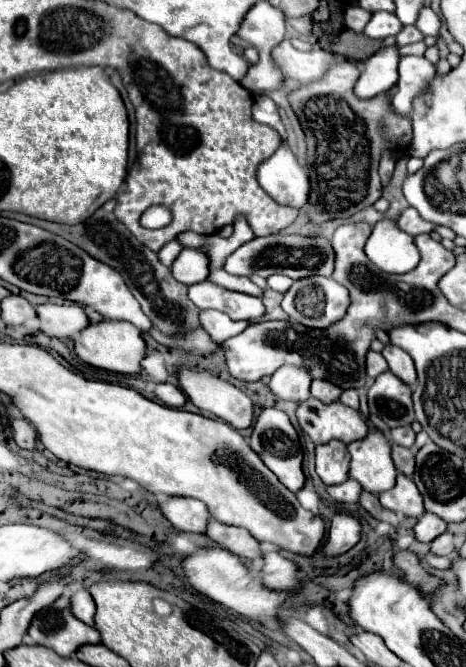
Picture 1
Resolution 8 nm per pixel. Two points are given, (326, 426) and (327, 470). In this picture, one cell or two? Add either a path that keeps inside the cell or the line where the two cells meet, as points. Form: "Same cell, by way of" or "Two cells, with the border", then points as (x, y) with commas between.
Two cells, with the border (316, 446), (330, 443), (332, 440), (338, 440), (338, 442), (348, 444)

